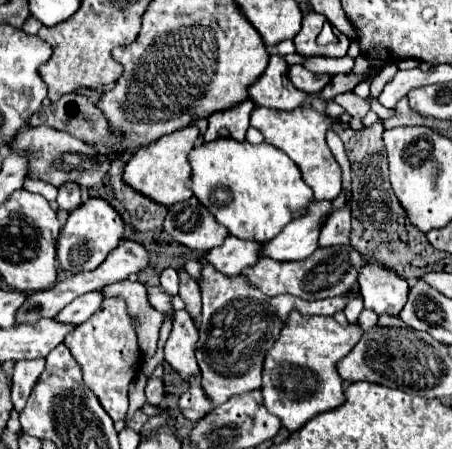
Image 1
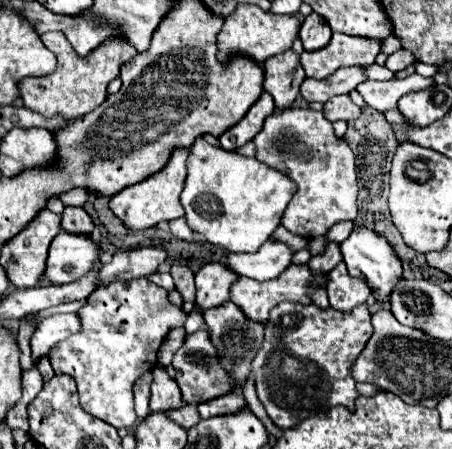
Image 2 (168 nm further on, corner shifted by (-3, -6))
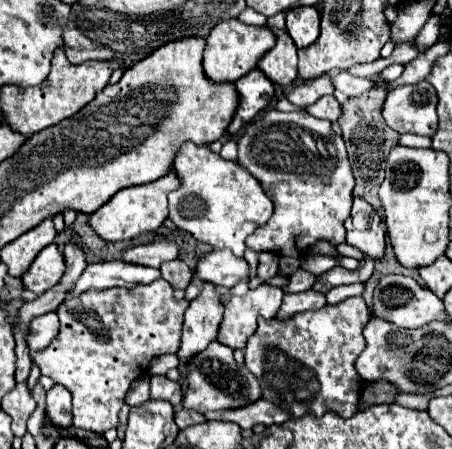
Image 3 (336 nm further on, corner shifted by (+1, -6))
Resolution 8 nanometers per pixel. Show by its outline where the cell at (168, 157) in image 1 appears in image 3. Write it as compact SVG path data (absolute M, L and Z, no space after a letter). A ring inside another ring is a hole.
M169 172L163 178L149 182L145 186L129 186L119 190L109 202L105 202L99 210L95 210L89 216L89 226L93 232L105 240L105 242L121 242L121 240L131 240L139 234L147 234L157 230L163 220L167 218L167 194L179 186L179 178Z

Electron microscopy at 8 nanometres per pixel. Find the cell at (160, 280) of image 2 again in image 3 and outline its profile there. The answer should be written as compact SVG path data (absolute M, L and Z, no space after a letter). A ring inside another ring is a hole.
M125 260L97 262L85 268L75 288L67 296L79 296L79 292L85 292L89 288L113 288L113 286L131 288L137 284L151 284L157 278L159 278L159 270L149 266L139 266Z

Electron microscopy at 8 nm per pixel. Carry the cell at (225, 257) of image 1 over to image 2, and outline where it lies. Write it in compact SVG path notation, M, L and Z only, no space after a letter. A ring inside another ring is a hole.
M221 262L205 264L195 274L197 306L207 310L207 308L213 308L213 306L227 302L229 300L229 286L237 278L239 276L231 268L227 268L227 264L221 264Z

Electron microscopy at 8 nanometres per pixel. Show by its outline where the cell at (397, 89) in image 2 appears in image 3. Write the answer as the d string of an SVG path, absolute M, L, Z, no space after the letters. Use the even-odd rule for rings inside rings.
M337 72L331 76L331 84L335 84L335 90L343 92L345 96L361 96L375 82L369 78L355 78L347 72Z

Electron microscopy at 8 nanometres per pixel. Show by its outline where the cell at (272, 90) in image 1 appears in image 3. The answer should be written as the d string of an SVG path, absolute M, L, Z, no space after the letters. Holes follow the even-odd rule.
M267 26L267 28L275 34L277 42L265 54L265 58L259 60L257 68L263 70L271 78L271 82L289 86L297 78L297 48L285 30L271 28L271 26Z

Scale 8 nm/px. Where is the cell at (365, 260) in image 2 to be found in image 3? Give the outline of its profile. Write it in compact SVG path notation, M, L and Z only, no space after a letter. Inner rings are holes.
M361 196L353 198L351 216L345 220L347 244L359 248L363 254L375 260L385 252L385 230L381 226L381 216L377 210L365 202Z

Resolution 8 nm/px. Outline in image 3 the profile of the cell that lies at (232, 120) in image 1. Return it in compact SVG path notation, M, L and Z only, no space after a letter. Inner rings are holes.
M255 68L235 82L235 90L239 94L239 104L237 104L231 124L227 128L229 134L235 134L237 130L241 130L261 110L267 108L275 86L259 68Z

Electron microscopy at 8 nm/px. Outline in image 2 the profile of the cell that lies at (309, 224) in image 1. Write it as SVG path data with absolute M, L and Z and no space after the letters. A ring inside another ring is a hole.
M269 240L253 254L229 254L227 266L233 268L239 276L253 280L273 280L291 264L293 252L285 242Z

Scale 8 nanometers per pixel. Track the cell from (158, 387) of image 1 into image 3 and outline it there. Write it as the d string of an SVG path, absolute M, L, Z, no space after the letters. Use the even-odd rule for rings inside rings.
M151 376L151 398L167 400L173 406L179 406L183 400L183 392L181 392L179 384L169 380L167 376Z

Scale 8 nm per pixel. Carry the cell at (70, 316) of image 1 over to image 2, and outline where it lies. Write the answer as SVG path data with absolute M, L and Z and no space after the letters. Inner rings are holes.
M55 314L45 318L33 338L31 338L31 350L33 350L33 360L35 356L43 356L47 354L57 342L69 338L71 334L81 330L81 322L77 314Z

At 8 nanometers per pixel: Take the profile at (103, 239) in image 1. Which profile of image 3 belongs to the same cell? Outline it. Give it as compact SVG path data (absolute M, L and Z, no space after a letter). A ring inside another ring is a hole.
M49 244L47 248L43 248L37 258L33 260L33 264L29 266L27 274L21 276L25 290L33 292L33 294L43 294L49 288L53 288L61 276L65 272L65 262L63 262L63 254L59 252L59 248L55 244Z

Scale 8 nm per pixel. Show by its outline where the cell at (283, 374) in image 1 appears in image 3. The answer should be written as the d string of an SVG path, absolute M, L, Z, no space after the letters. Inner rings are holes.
M363 296L347 298L335 306L325 306L315 312L295 314L291 320L259 320L257 330L249 336L245 346L245 366L259 378L263 388L263 398L279 404L283 410L293 416L303 416L307 412L335 412L343 418L351 418L357 412L359 402L359 386L363 384L357 370L355 360L365 348L363 328L369 322L371 314L363 300Z

